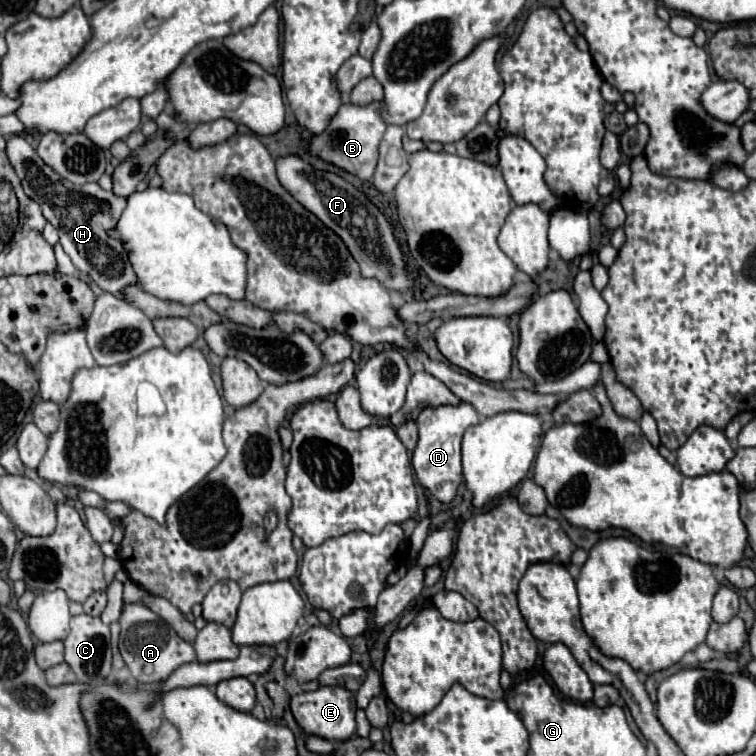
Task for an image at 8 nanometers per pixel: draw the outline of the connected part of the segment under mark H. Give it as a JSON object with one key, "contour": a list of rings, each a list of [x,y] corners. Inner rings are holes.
{"contour":[[[23,136],[9,138],[5,152],[17,176],[21,178],[25,194],[41,206],[45,220],[59,230],[59,244],[69,254],[75,268],[87,274],[101,290],[125,300],[125,288],[139,284],[137,274],[129,262],[123,242],[109,236],[107,232],[117,228],[117,222],[127,206],[127,198],[115,196],[113,192],[99,188],[95,182],[77,186],[69,180],[63,180],[57,172],[43,164],[35,148]]]}

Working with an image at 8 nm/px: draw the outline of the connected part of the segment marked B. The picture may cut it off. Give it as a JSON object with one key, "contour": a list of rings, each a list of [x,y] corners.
{"contour":[[[347,104],[337,110],[337,114],[331,118],[329,126],[321,134],[311,136],[305,142],[307,142],[307,150],[313,156],[357,176],[359,180],[371,180],[377,164],[377,148],[385,134],[385,128],[387,124],[379,116],[379,104],[371,104],[371,106]]]}

